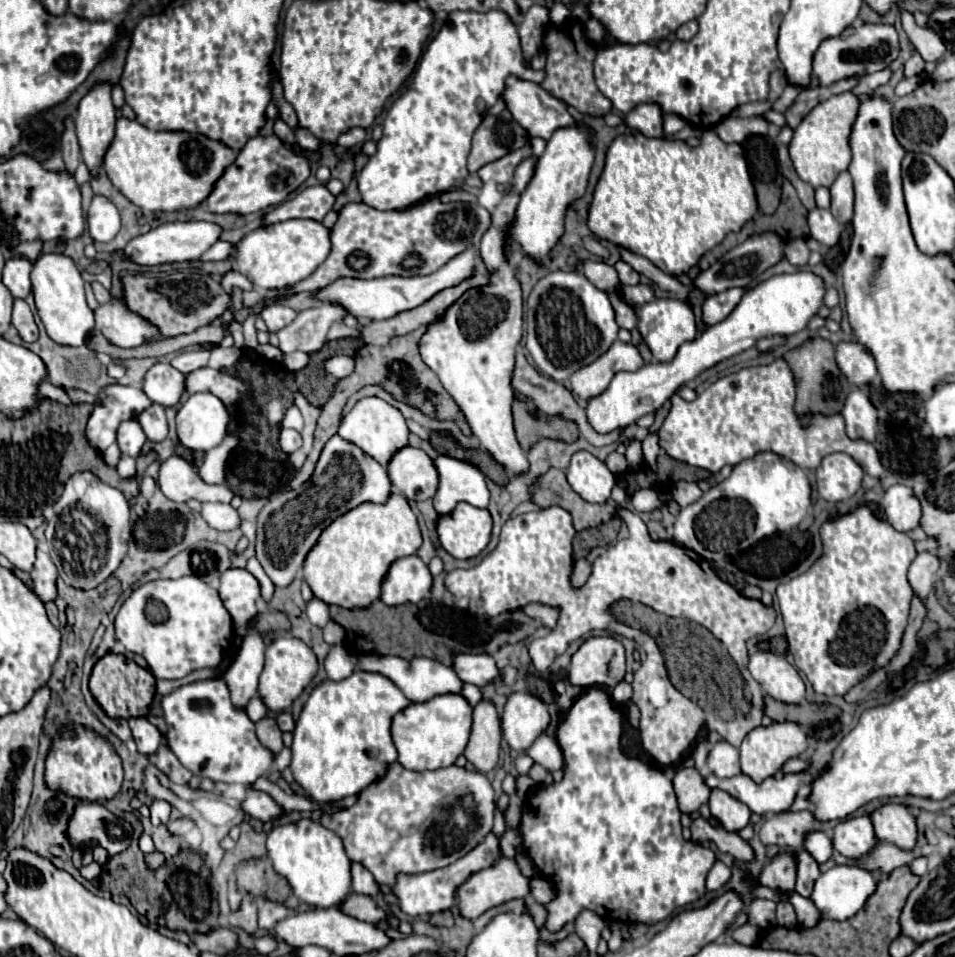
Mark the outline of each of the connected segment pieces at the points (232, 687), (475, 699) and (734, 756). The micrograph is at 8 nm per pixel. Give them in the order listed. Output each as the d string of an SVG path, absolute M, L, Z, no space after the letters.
M249 634L241 642L235 660L223 674L223 680L231 694L231 702L239 710L243 710L247 702L257 696L257 680L265 662L263 652L265 652L265 642L261 634Z
M465 684L465 690L461 694L467 698L467 702L471 706L475 706L475 704L479 704L483 700L483 692L477 686L473 686L473 684Z
M719 742L715 748L709 752L707 758L707 768L719 778L731 778L741 772L739 768L739 750L731 746L729 742Z

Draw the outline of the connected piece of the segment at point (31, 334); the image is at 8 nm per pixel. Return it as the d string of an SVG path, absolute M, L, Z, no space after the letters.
M15 300L15 304L13 304L13 326L19 330L19 336L25 342L35 342L39 336L37 324L35 324L33 314L25 300Z

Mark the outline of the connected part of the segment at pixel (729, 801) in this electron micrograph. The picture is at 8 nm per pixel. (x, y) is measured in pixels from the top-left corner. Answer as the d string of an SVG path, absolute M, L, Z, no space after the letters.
M711 790L709 808L711 808L711 816L717 818L723 830L727 832L743 830L751 818L751 810L743 802L725 794L723 790Z

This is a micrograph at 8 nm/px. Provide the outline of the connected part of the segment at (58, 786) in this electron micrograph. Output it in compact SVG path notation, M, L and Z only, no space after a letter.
M83 724L63 726L53 736L49 746L49 754L45 760L45 784L55 792L63 792L83 802L109 802L121 790L123 764L113 744L99 732Z

